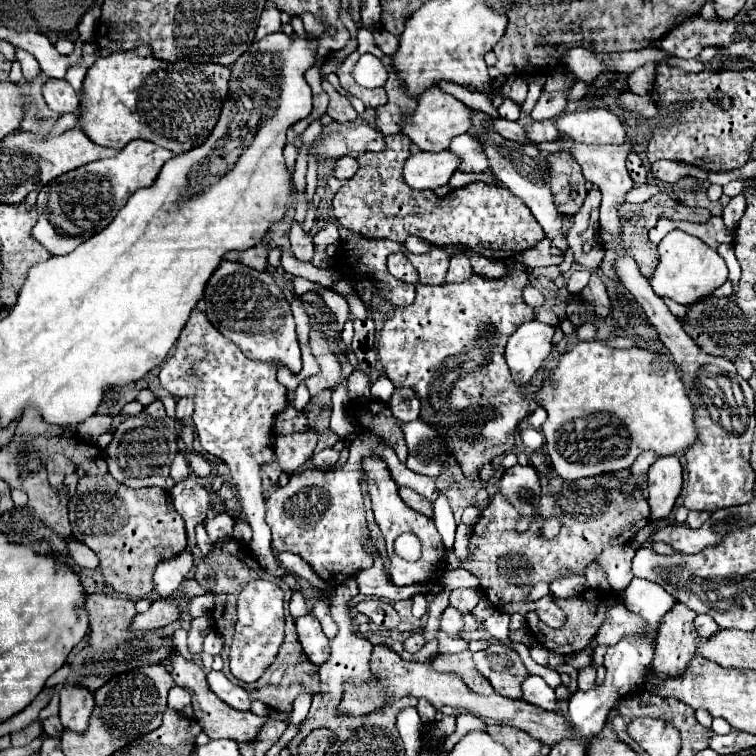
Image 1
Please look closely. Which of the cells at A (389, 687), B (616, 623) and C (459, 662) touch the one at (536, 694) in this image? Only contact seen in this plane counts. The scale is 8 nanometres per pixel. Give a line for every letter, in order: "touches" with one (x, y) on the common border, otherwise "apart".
A: touches (537, 706)
B: apart
C: apart

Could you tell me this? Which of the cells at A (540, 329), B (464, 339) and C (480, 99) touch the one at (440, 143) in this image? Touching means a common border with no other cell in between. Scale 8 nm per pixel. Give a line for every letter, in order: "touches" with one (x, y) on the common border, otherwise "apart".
A: apart
B: apart
C: touches (453, 96)

